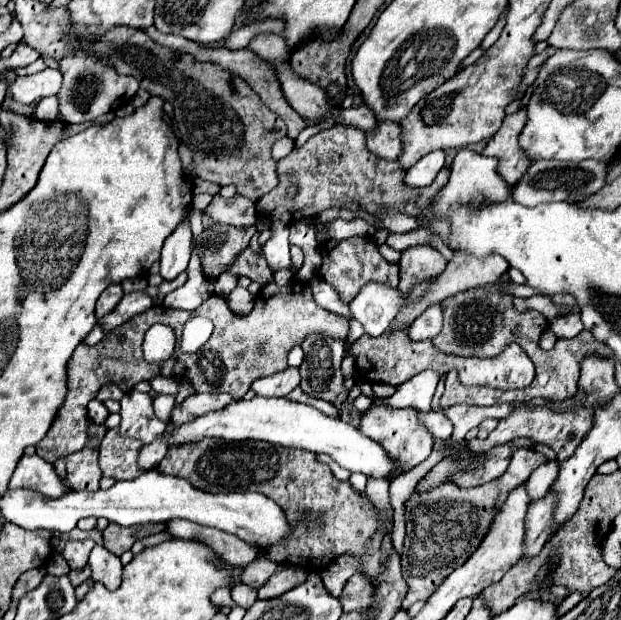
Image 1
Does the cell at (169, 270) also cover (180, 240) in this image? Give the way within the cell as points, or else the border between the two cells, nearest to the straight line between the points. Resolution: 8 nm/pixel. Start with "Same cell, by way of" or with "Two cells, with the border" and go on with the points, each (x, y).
Same cell, by way of (176, 266)

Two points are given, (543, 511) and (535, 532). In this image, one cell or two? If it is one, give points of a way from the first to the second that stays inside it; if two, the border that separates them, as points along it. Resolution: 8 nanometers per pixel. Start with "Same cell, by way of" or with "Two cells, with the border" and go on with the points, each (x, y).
Same cell, by way of (535, 522)

